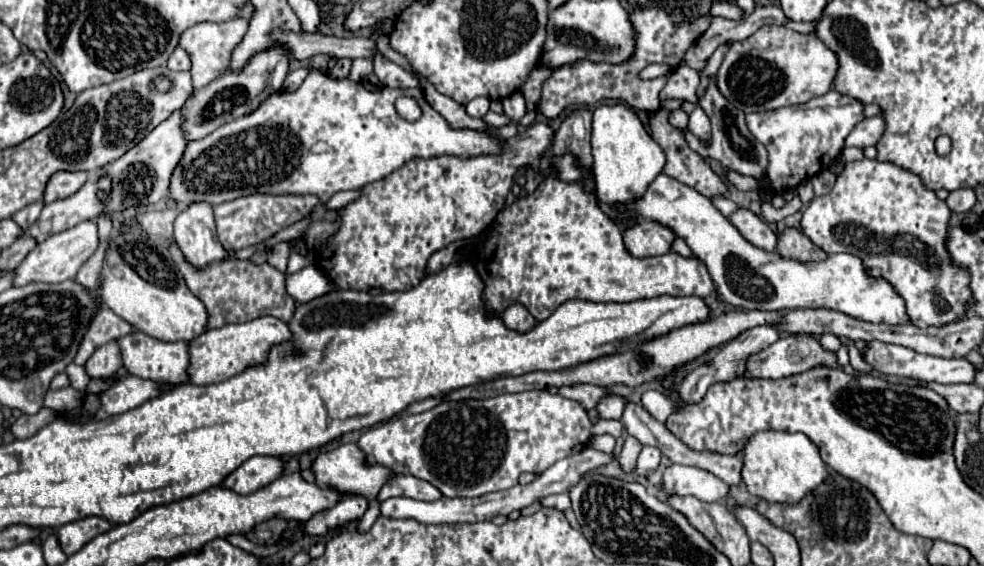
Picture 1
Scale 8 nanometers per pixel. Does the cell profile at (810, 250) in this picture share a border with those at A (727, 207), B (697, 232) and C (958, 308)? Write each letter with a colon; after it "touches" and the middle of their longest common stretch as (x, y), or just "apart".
A: apart
B: touches (799, 260)
C: touches (813, 243)

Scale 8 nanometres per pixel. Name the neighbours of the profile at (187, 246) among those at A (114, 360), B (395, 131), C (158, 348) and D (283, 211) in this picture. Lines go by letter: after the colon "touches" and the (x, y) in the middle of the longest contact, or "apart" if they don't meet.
A: apart
B: touches (197, 201)
C: apart
D: touches (216, 230)

